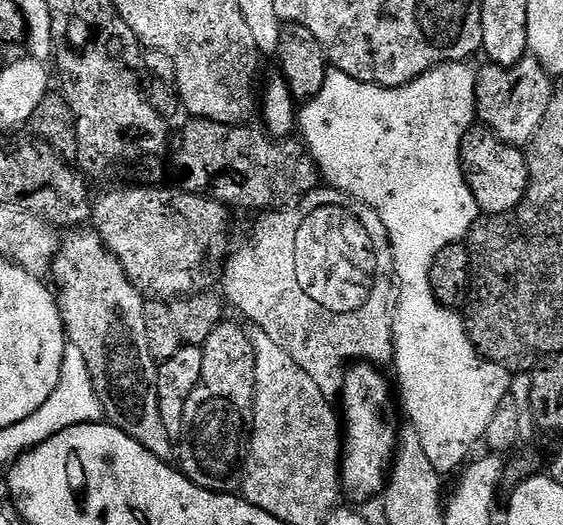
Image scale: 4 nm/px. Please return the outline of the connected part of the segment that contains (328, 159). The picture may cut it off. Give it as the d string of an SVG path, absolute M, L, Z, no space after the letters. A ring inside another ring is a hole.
M468 62L463 63L445 63L441 67L433 67L427 73L423 73L418 79L413 79L409 83L404 83L402 87L377 87L374 83L360 83L355 81L355 77L347 77L347 73L336 69L326 70L323 89L314 99L308 100L299 111L299 135L306 147L309 148L310 155L317 163L317 169L322 180L325 179L330 188L335 191L341 191L344 195L350 195L352 199L357 199L360 203L366 203L372 211L383 221L383 225L389 234L389 240L393 246L393 274L395 276L396 286L399 288L399 294L395 299L393 307L393 358L395 368L397 367L397 383L401 386L401 403L405 406L405 415L409 418L409 423L413 426L415 441L423 445L423 453L435 465L435 469L443 477L449 477L449 474L460 472L466 466L467 460L474 454L473 446L484 440L487 433L487 425L491 425L491 417L499 409L509 392L509 379L511 373L499 365L490 363L477 354L473 343L469 340L469 334L465 328L465 320L452 307L444 307L437 301L435 293L431 289L431 265L435 257L444 247L452 243L460 243L472 231L474 223L479 218L477 202L471 193L471 189L465 180L465 174L461 168L461 142L470 127L474 126L475 119L471 112L474 110L477 101L477 72L476 66Z

